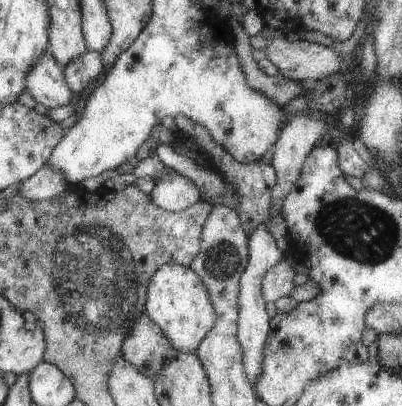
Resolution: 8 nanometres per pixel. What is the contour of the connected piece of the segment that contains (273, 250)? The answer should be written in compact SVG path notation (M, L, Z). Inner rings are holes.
M268 220L260 224L247 236L247 266L239 278L238 339L243 347L244 374L252 386L258 380L260 371L262 371L262 350L267 340L268 331L271 328L270 319L264 309L266 300L261 294L261 284L271 266L284 257L284 252L276 246L274 238L266 229L265 224L267 222Z

